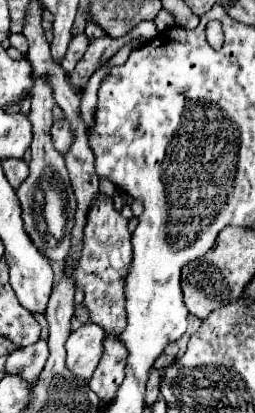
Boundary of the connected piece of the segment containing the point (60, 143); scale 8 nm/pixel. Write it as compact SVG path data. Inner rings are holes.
M56 121L56 123L52 125L52 129L50 129L50 137L52 137L54 147L56 147L60 153L64 153L64 151L70 147L70 143L72 143L70 125L64 123L64 121Z

